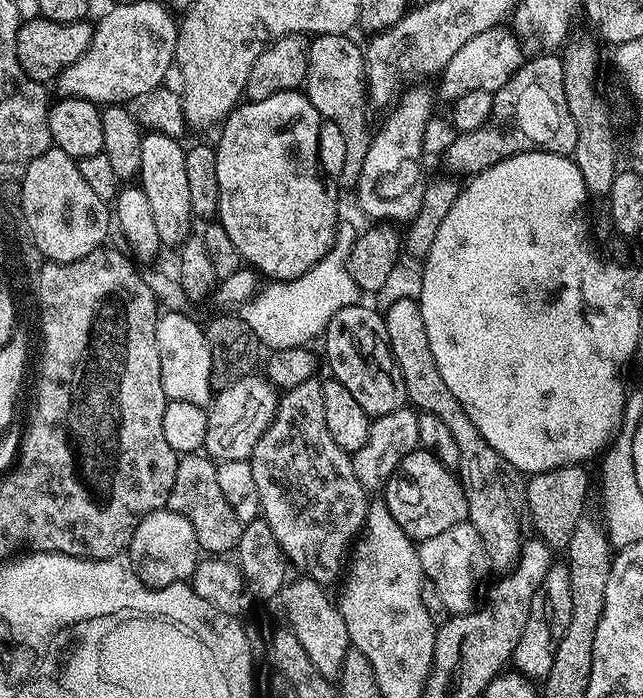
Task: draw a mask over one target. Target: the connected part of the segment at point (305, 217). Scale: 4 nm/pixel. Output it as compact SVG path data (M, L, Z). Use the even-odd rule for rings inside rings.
M303 91L279 92L233 108L219 129L220 141L214 144L220 191L218 222L238 246L241 261L272 282L306 274L336 241L336 200L320 177L320 124L320 112Z

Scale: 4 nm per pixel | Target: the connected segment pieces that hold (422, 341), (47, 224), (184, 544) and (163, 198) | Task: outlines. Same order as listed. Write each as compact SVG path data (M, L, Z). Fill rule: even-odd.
M401 298L386 308L383 317L392 357L396 359L406 386L407 403L420 412L438 414L438 418L446 422L450 434L454 434L454 442L458 442L458 479L466 494L467 523L478 530L488 564L499 570L511 569L520 559L520 531L524 524L526 528L525 473L506 462L506 458L502 458L502 454L498 454L498 450L478 434L478 426L474 426L466 410L458 406L458 398L446 390L446 382L442 382L438 362L434 362L434 354L430 350L430 338L426 338L426 322L422 322L419 299Z
M55 146L47 148L30 162L19 184L18 195L22 208L28 209L30 231L36 232L38 247L44 248L47 256L53 256L57 264L86 258L86 254L107 241L104 239L108 236L108 224L110 228L109 205L90 190L70 154Z
M167 508L151 512L138 524L127 546L126 556L139 580L154 589L185 583L191 579L200 561L199 544L193 526L182 515Z
M161 132L142 135L142 162L138 173L138 186L150 201L154 223L161 245L179 246L187 236L193 235L194 217L190 210L190 193L186 191L185 145Z

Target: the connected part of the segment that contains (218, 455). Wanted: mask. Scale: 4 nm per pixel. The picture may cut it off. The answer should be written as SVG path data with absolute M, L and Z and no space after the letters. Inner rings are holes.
M256 374L220 388L207 409L208 425L203 451L216 462L249 459L258 438L262 438L264 431L270 426L277 403L277 389L273 388L267 379Z

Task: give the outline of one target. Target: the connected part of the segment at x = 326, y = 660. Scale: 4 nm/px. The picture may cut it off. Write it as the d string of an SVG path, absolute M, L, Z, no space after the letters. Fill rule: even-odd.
M297 575L297 580L289 579L280 589L278 604L284 607L284 616L292 629L292 633L302 642L302 650L306 650L310 662L326 679L335 681L340 674L342 658L350 647L346 622L342 618L339 607L327 596L325 589L306 575Z

